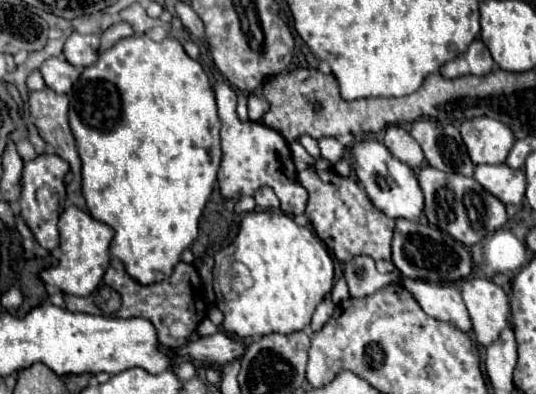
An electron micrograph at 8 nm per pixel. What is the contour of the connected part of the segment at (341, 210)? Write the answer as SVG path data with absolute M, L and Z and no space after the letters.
M307 167L305 171L297 173L297 181L309 191L305 215L315 227L319 239L333 251L339 261L349 263L357 255L370 255L374 260L391 261L395 221L383 211L375 209L375 205L369 201L367 193L357 185L357 181L341 177L335 171L319 171L315 167Z

